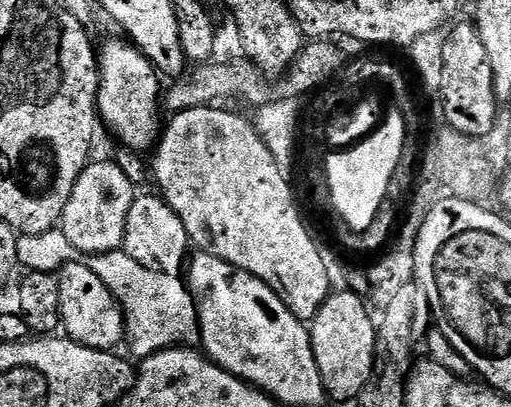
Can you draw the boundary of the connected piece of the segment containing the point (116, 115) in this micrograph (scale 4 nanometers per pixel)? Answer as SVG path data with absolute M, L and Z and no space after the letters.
M112 39L104 48L99 48L100 88L96 91L96 110L103 126L105 123L124 142L121 144L125 148L140 153L143 147L151 148L158 139L156 118L162 115L162 79L137 47L120 39Z

